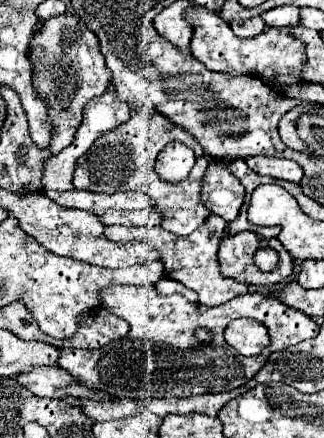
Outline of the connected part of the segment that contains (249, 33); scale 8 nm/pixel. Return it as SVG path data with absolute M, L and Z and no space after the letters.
M257 16L257 18L249 18L249 20L235 20L231 24L231 30L239 36L239 38L255 38L265 30L265 22Z

